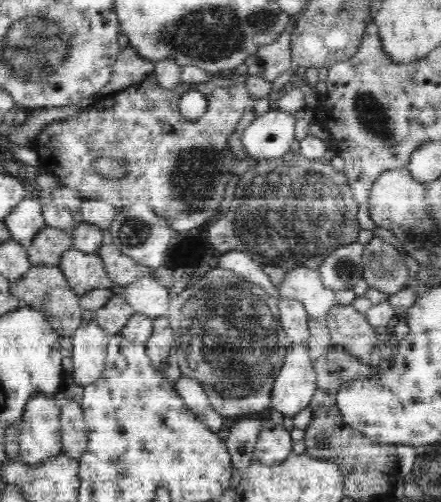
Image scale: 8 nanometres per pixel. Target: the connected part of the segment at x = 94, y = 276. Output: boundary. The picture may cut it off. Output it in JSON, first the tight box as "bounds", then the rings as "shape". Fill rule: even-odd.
{"bounds":[58,248,108,296],"shape":[[[73,248],[63,254],[58,267],[78,296],[100,288],[98,284],[108,277],[104,262],[96,253],[85,254]]]}

